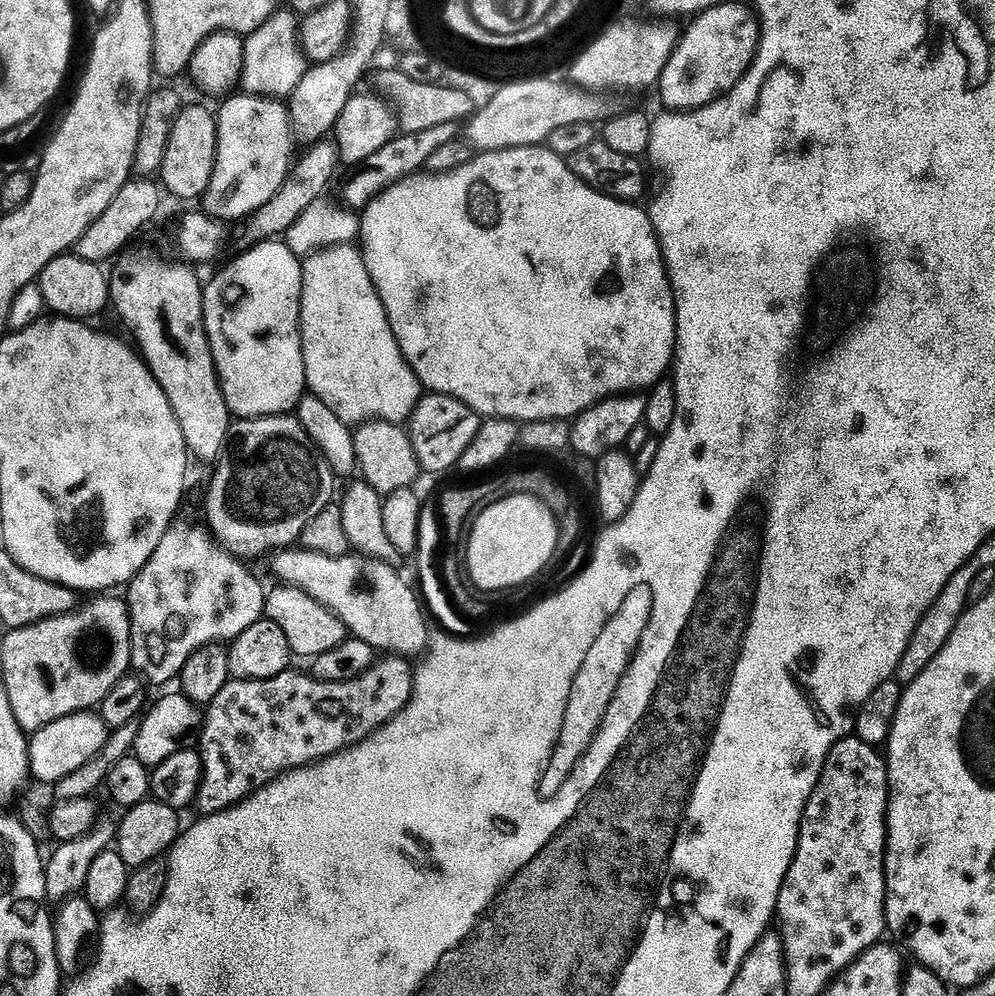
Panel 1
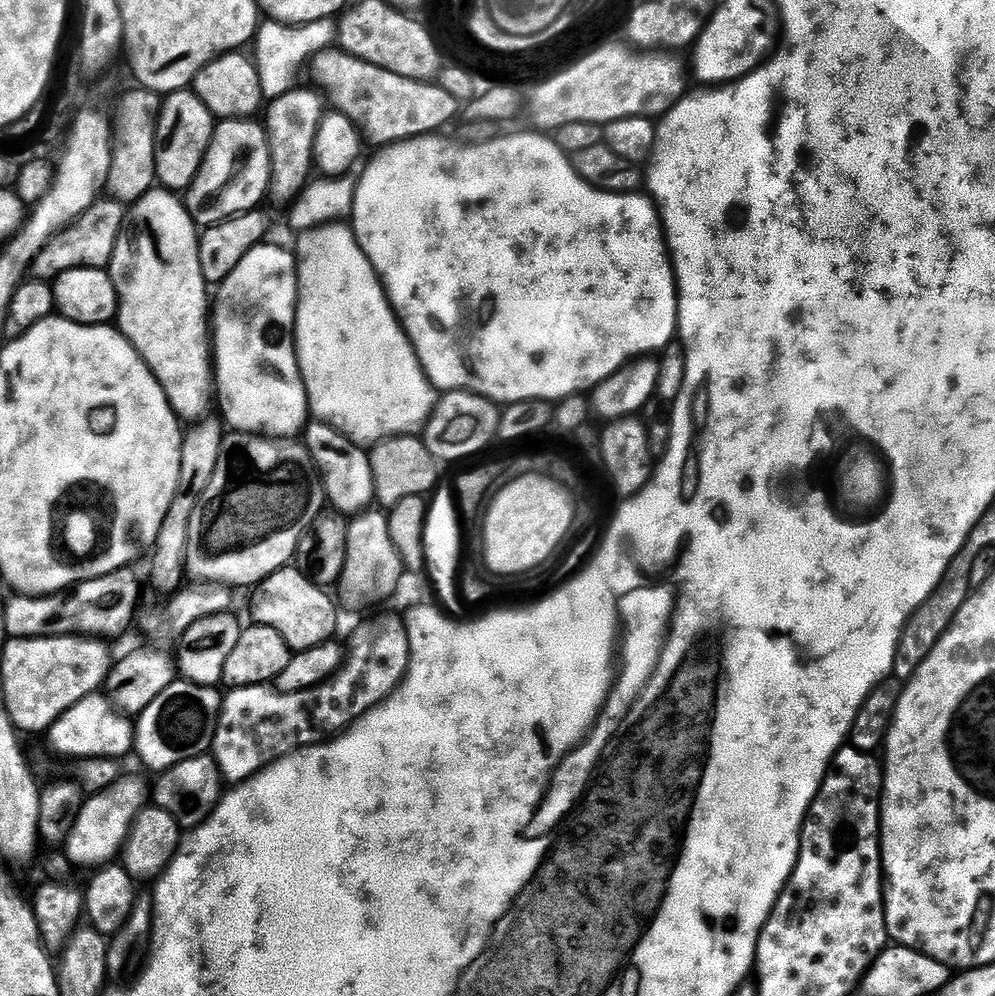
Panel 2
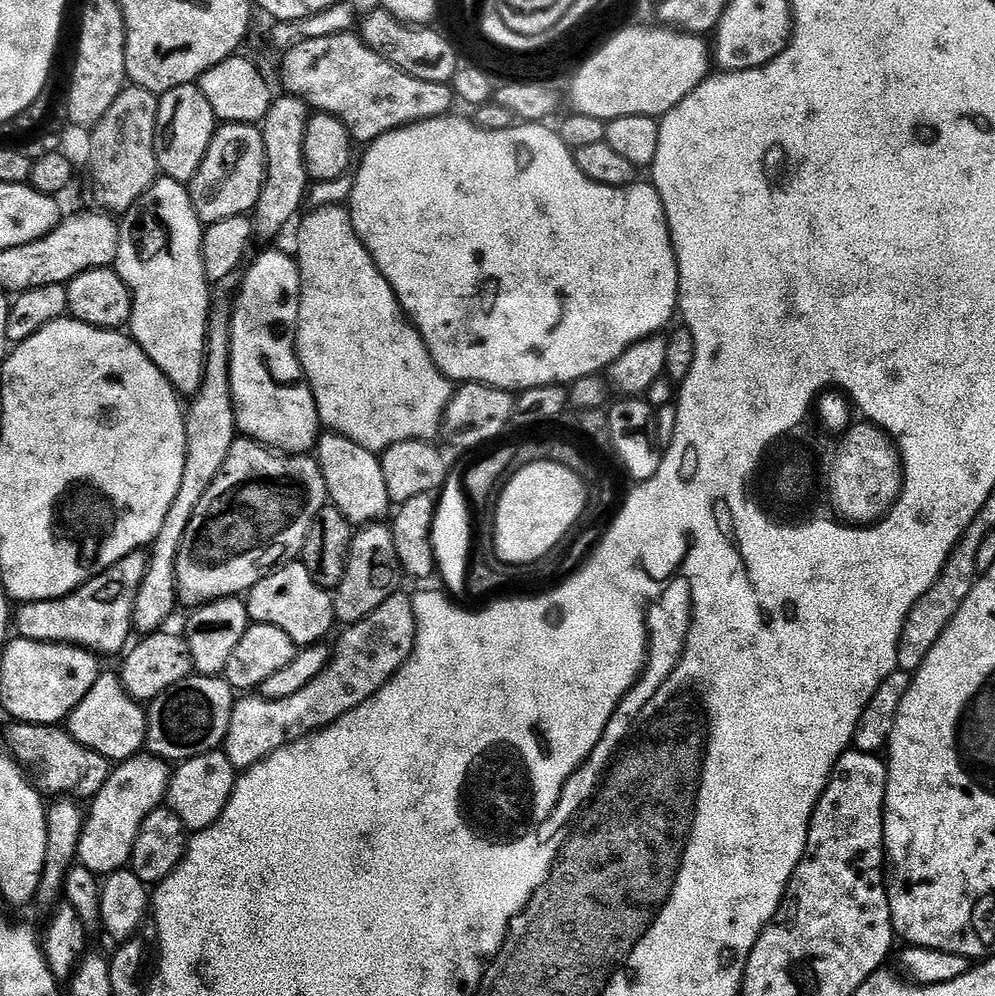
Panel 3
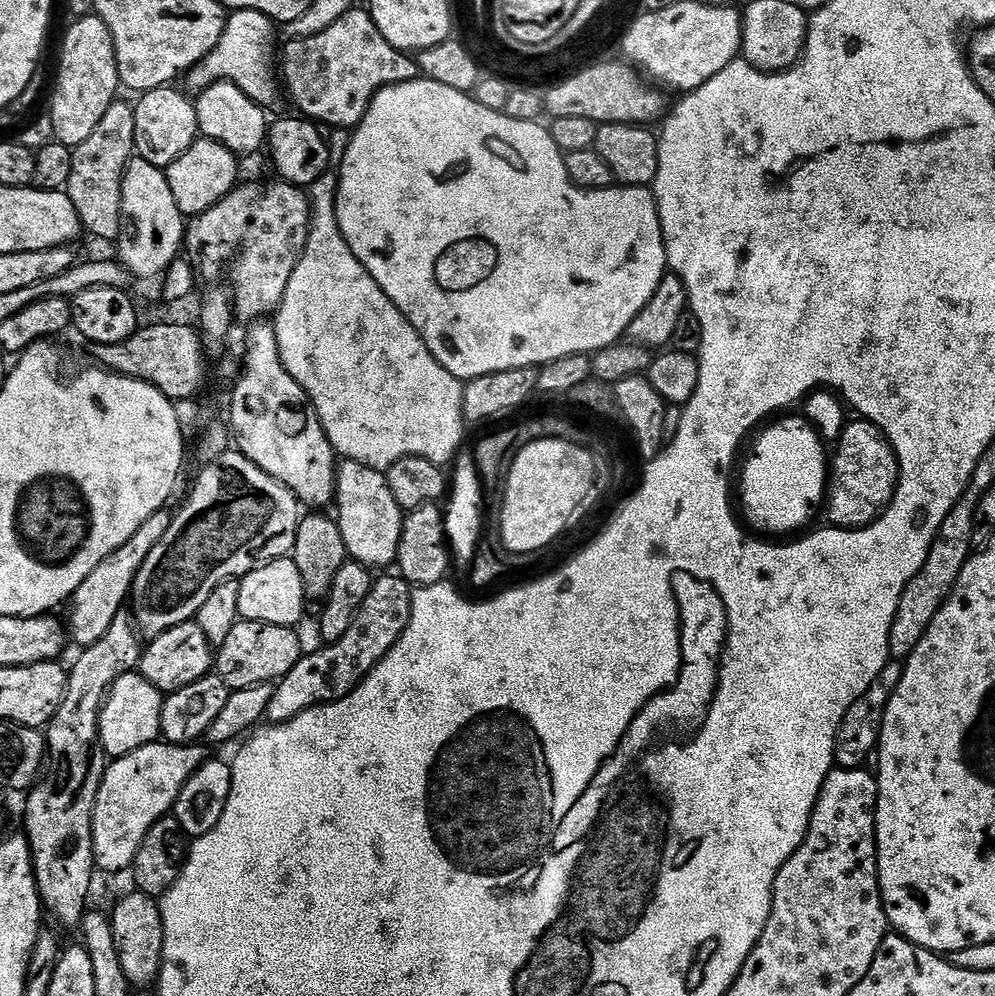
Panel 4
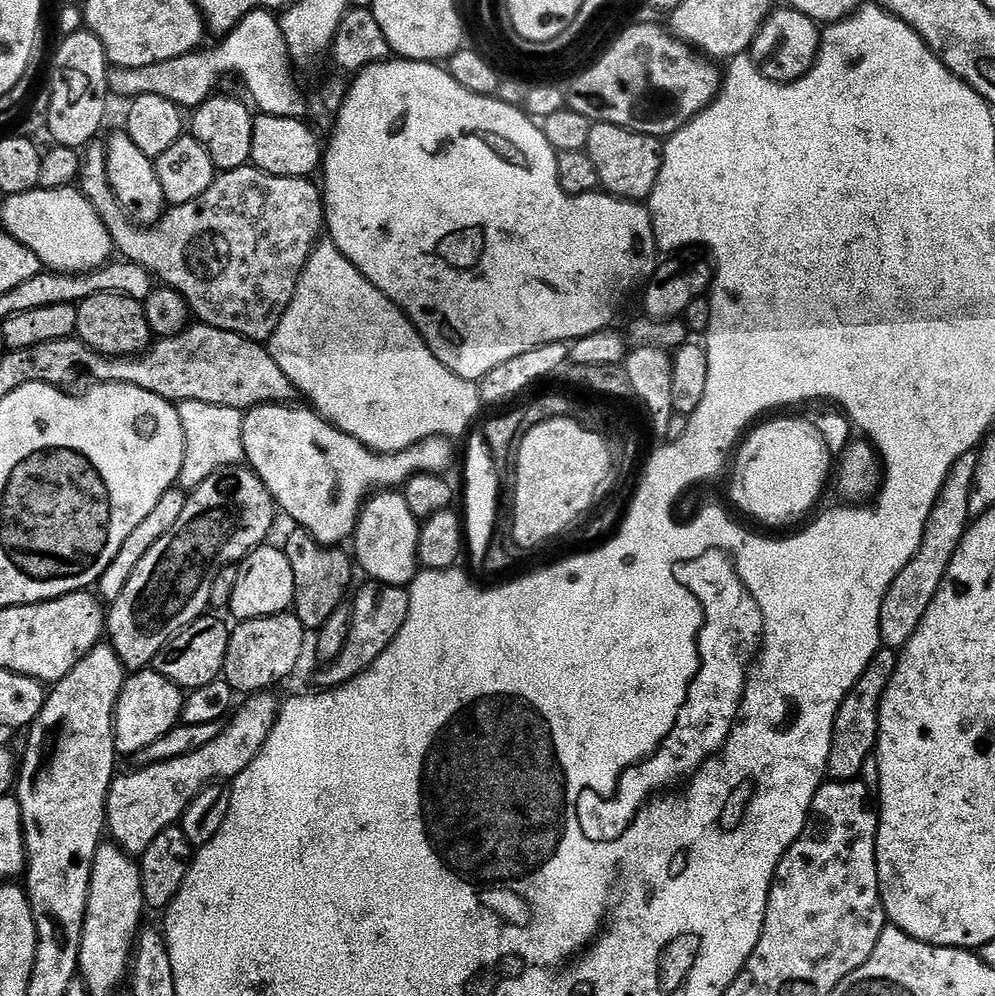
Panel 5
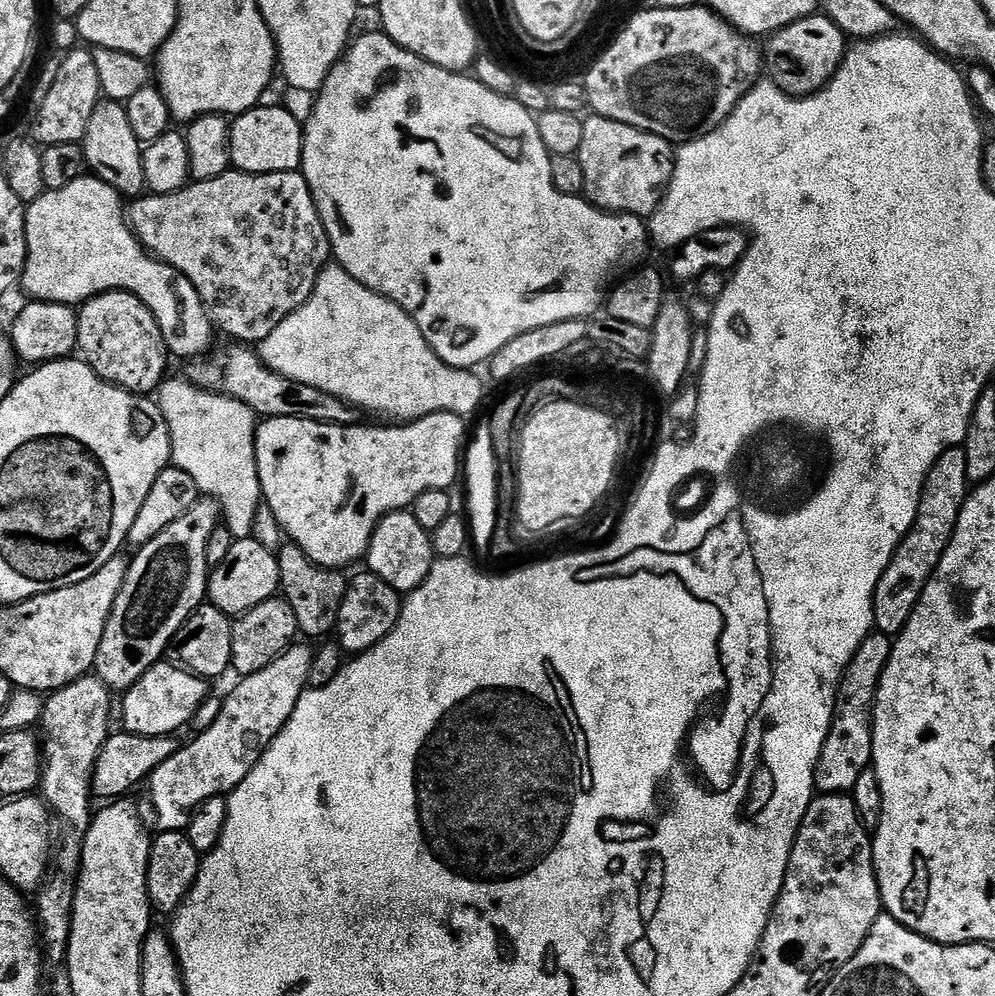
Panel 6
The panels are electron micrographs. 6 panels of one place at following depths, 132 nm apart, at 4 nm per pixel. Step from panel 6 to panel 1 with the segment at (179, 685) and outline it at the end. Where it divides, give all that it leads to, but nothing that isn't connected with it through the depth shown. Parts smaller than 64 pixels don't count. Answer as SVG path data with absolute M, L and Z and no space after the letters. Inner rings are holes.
M95 711L76 712L66 718L58 718L44 728L31 733L28 746L28 767L31 775L42 783L54 786L62 778L74 774L74 770L82 770L91 759L99 754L109 738L110 730L104 719Z

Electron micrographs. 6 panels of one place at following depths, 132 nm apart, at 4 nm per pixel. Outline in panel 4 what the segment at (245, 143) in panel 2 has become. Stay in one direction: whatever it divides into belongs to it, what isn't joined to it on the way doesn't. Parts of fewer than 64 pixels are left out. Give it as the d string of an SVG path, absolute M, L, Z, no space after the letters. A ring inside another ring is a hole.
M196 139L194 146L190 146L190 150L186 150L186 154L166 170L170 194L174 194L174 202L178 202L181 214L185 218L195 218L222 202L222 198L226 198L241 179L240 164L241 161L226 146L213 140Z

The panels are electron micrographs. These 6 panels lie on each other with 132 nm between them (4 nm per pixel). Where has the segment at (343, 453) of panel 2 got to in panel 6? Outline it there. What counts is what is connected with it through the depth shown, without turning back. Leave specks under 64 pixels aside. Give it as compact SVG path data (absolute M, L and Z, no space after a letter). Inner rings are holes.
M411 511L391 512L389 516L382 517L368 547L367 571L382 578L382 582L390 582L396 592L407 594L422 586L433 563L432 537L429 532L422 530L422 526L418 526L418 518L414 518Z

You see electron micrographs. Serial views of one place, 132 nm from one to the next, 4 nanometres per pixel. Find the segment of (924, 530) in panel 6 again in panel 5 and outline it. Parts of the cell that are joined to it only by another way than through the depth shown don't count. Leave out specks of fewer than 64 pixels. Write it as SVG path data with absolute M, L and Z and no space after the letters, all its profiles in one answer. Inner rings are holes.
M968 452L962 458L958 458L954 470L950 470L942 486L942 494L938 494L934 510L930 510L930 518L922 534L922 546L914 554L914 558L910 558L902 574L894 578L890 590L886 590L880 615L880 639L885 648L903 648L905 642L914 634L914 630L918 630L926 610L930 610L930 602L934 602L934 594L938 594L942 578L946 578L946 570L962 542L964 533L968 531L970 486L974 482L977 457L976 452Z

